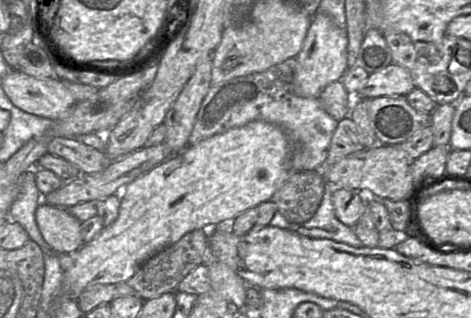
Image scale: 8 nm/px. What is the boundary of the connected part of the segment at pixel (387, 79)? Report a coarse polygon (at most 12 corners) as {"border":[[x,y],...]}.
{"border":[[392,63],[370,74],[358,91],[363,99],[406,96],[410,71]]}

